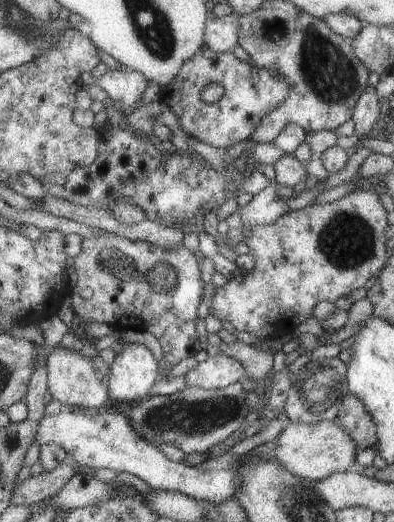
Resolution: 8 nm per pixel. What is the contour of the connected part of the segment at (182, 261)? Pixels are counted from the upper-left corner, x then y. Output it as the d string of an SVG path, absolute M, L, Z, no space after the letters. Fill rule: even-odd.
M111 232L102 233L100 235L90 235L88 238L82 238L80 241L80 251L74 257L73 269L76 273L76 282L74 286L70 287L70 298L72 300L73 314L78 316L80 324L86 323L104 323L110 326L112 329L118 331L124 330L136 330L138 332L150 333L159 343L162 348L163 361L168 362L172 366L179 363L181 360L186 360L190 357L200 357L204 354L202 351L202 337L198 337L198 305L202 305L202 298L206 293L206 281L202 281L202 259L203 254L198 251L190 251L183 245L180 245L178 249L165 249L164 247L158 247L152 243L146 241L130 240L124 237L119 237Z

